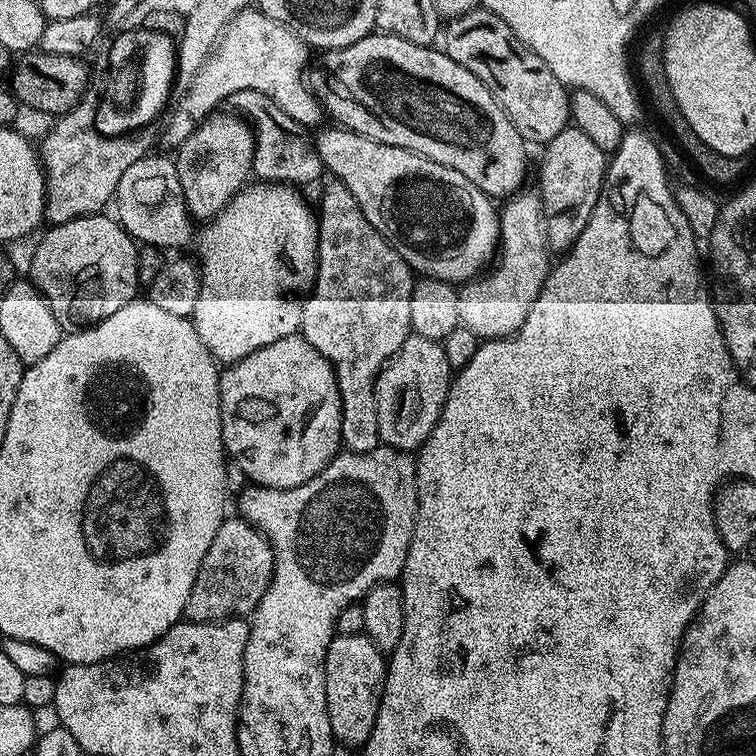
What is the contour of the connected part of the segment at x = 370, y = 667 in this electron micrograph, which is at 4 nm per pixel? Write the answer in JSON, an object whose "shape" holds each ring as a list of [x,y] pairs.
{"shape":[[[366,634],[333,636],[324,659],[324,681],[332,735],[339,743],[362,746],[370,738],[387,677],[385,653]]]}

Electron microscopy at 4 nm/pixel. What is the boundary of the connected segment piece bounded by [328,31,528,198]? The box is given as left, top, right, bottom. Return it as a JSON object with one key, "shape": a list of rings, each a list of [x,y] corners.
{"shape":[[[377,31],[329,56],[332,56],[328,60],[329,66],[337,67],[336,80],[340,83],[341,98],[348,104],[357,104],[362,115],[373,116],[380,123],[366,128],[366,135],[371,140],[408,148],[419,156],[442,162],[442,166],[450,166],[458,170],[458,174],[466,174],[466,178],[470,178],[470,182],[474,182],[474,186],[490,198],[511,197],[521,187],[519,184],[523,182],[524,171],[528,168],[524,161],[524,137],[500,109],[500,104],[487,86],[470,74],[466,66],[454,62],[447,52],[436,46],[415,44],[401,36],[389,36],[387,32]]]}

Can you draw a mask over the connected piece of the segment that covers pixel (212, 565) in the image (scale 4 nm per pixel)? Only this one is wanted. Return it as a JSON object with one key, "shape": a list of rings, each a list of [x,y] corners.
{"shape":[[[229,515],[222,526],[218,526],[218,534],[214,534],[214,542],[210,542],[206,558],[202,558],[192,596],[188,600],[187,615],[196,622],[219,622],[255,613],[272,582],[275,567],[276,558],[267,536],[239,515]]]}

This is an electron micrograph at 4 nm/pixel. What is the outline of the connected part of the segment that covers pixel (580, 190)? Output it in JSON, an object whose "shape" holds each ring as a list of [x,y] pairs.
{"shape":[[[575,126],[564,129],[552,140],[547,141],[544,162],[540,166],[540,188],[545,208],[545,224],[548,243],[553,249],[567,250],[586,230],[590,214],[600,197],[604,176],[608,172],[609,157],[587,134],[582,134]]]}

